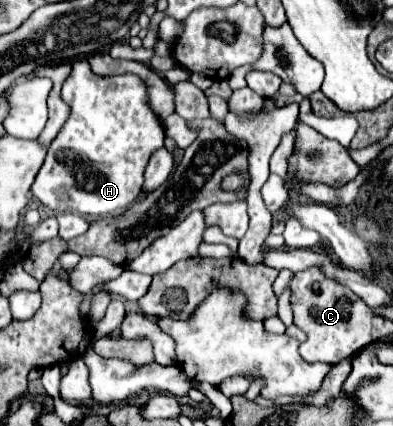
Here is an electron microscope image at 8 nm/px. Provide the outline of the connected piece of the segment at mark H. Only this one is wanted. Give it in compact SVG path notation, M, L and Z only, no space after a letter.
M77 60L77 62L71 66L71 74L69 74L67 80L63 82L61 98L69 104L71 114L69 114L67 122L63 124L63 128L59 130L57 138L51 142L51 146L49 146L49 150L47 150L47 156L45 156L45 162L43 162L39 174L35 176L33 186L31 186L31 192L35 194L35 198L41 200L43 206L53 208L53 212L79 212L79 214L85 214L85 216L103 216L103 214L115 214L115 212L121 212L121 210L129 208L129 206L139 198L139 194L141 194L143 172L145 172L145 166L147 166L149 158L153 156L155 150L163 148L163 140L165 140L165 126L163 126L161 118L157 118L155 112L153 112L153 108L149 106L149 96L147 96L147 86L145 86L145 82L143 82L139 76L135 76L135 74L97 76L97 74L91 72L87 60Z

